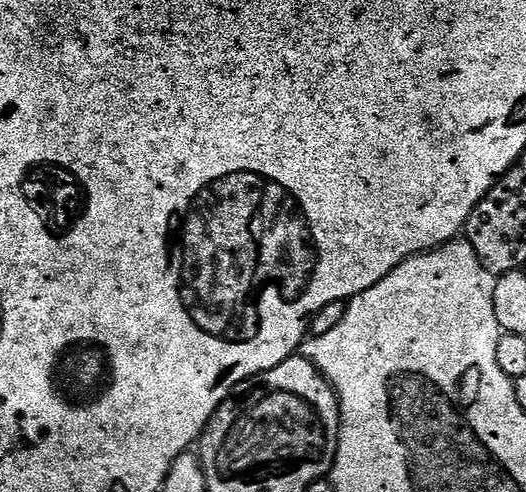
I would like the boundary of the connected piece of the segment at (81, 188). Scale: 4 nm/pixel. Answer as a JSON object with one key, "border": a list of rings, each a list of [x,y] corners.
{"border":[[[35,160],[35,164],[27,164],[23,176],[19,176],[19,197],[31,208],[35,220],[43,224],[43,232],[51,240],[71,240],[77,226],[91,212],[91,188],[87,188],[87,180],[75,168],[59,164],[59,160]]]}

